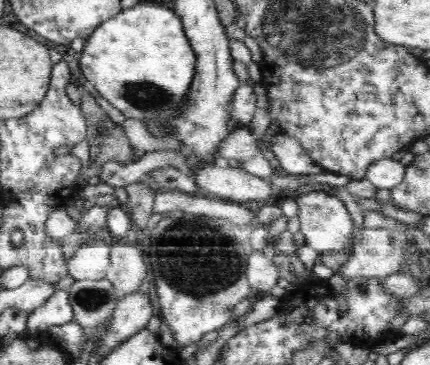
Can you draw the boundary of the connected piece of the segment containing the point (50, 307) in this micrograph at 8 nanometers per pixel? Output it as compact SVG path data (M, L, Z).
M56 289L42 306L38 306L36 310L29 313L26 334L45 333L50 327L68 327L73 318L74 314L69 303L69 292Z

